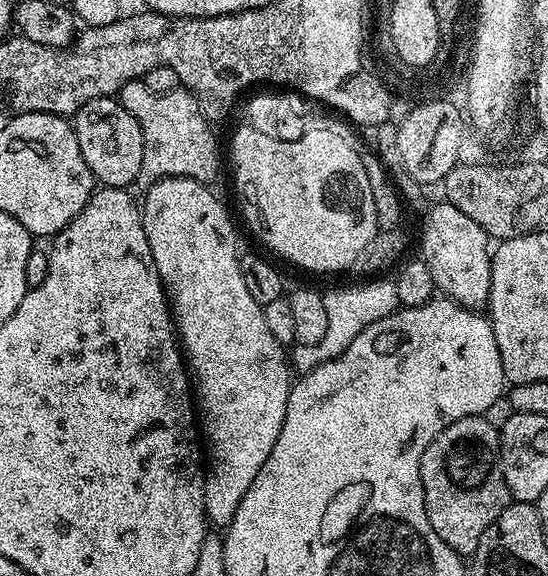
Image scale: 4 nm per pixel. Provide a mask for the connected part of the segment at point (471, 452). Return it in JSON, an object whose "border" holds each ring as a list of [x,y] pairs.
{"border":[[[486,415],[466,416],[450,424],[445,431],[437,434],[437,438],[425,450],[425,454],[421,454],[421,486],[425,490],[425,510],[429,514],[429,526],[433,526],[433,530],[437,530],[437,538],[441,538],[441,542],[445,542],[445,546],[449,546],[458,556],[464,558],[474,556],[485,530],[489,530],[489,526],[493,526],[493,522],[501,514],[501,510],[505,510],[508,504],[512,503],[511,492],[505,486],[505,474],[499,461],[499,429],[489,423]]]}

